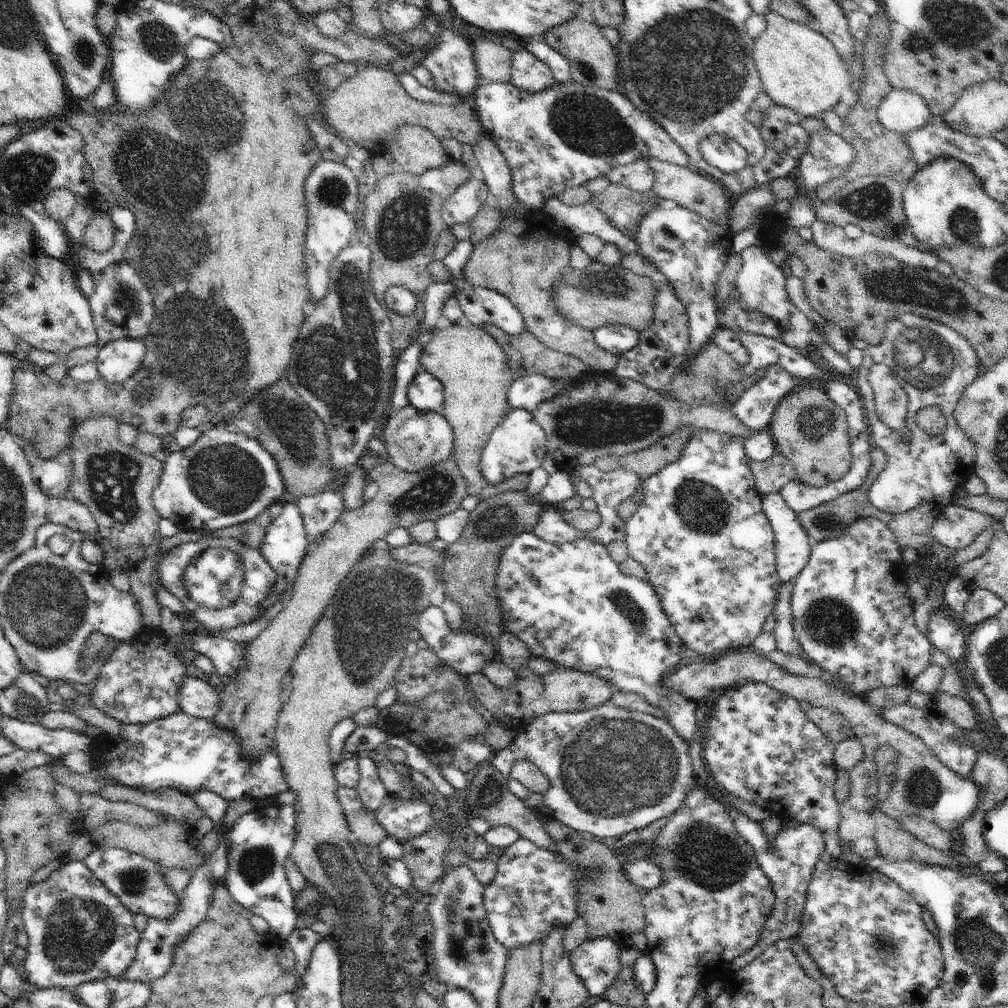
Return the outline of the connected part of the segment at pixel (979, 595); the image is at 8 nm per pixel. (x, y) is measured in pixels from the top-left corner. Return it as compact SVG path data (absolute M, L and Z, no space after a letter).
M972 588L960 619L963 628L969 624L979 625L982 621L995 617L1006 605L1006 601L991 590Z

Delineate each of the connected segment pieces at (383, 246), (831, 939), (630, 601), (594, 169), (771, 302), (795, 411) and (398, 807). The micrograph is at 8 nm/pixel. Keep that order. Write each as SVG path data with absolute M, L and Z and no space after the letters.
M451 163L442 169L428 170L421 176L412 176L396 169L395 173L381 178L362 204L365 209L360 232L368 236L371 251L370 284L378 303L390 286L404 286L417 299L416 310L408 316L394 314L387 309L391 324L391 346L397 353L410 344L412 330L422 322L425 314L426 290L431 284L428 266L435 261L434 248L440 234L449 227L441 216L444 202L470 180L470 170L465 163Z
M819 860L808 886L797 938L847 1001L921 1006L944 973L939 939L926 928L922 914L922 906L878 870L841 860L831 864Z
M520 534L500 556L496 596L500 598L504 631L520 638L528 646L531 656L554 662L557 670L580 670L596 674L608 680L608 684L612 684L617 692L640 694L648 704L662 708L676 734L694 749L698 736L696 711L699 705L664 686L666 674L684 658L686 644L664 614L652 584L623 574L604 544L588 538L568 544L549 544L536 534Z
M572 81L567 84L557 84L555 83L552 88L548 90L542 90L542 92L526 92L520 90L516 86L509 83L500 82L487 82L485 85L480 85L472 95L472 105L479 114L479 120L482 127L485 129L486 136L491 139L504 158L506 158L506 163L510 170L512 170L512 190L515 198L519 201L522 206L525 206L530 211L542 211L546 206L546 203L550 201L554 196L558 197L564 190L568 188L578 188L578 186L585 185L588 180L596 178L596 176L606 176L614 166L621 166L628 164L628 162L634 162L638 158L656 158L657 160L672 162L672 164L678 164L678 166L689 166L688 156L684 153L684 150L672 140L672 138L664 131L662 126L659 126L648 116L644 114L628 101L621 91L606 91L603 89L598 89L589 85L582 85L578 82Z
M749 246L741 253L742 269L736 278L734 297L740 302L742 309L758 310L764 316L778 320L784 326L784 334L778 338L780 342L798 350L801 353L811 354L825 368L832 368L842 375L850 375L854 368L850 366L846 356L836 352L829 345L821 328L813 324L792 304L786 292L786 276L765 254L762 247Z
M809 387L788 394L778 406L768 429L775 450L792 462L796 480L822 487L842 479L851 468L851 449L846 412L822 388Z
M400 798L396 802L384 803L376 810L376 821L390 838L396 838L400 844L416 838L432 828L431 799Z

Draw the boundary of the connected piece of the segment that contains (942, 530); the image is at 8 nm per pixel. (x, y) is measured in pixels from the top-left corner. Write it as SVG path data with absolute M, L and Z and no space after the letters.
M954 503L939 509L931 531L936 541L957 552L968 546L985 528L994 524L993 516L965 510Z

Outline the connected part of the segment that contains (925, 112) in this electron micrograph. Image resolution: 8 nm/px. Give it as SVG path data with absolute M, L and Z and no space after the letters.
M893 89L886 94L877 109L880 124L902 135L909 135L926 125L931 118L930 108L914 92L905 89Z

